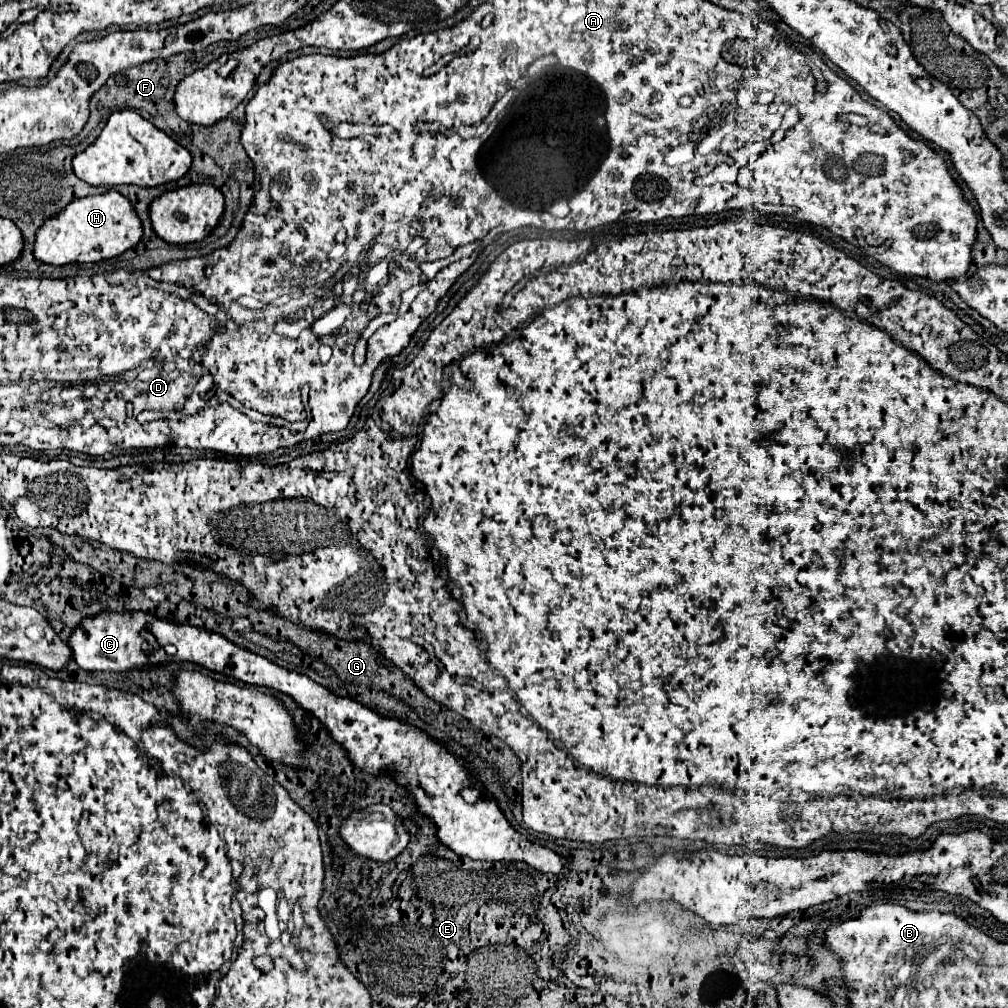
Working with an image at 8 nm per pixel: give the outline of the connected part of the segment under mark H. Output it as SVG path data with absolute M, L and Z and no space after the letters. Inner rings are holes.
M107 191L103 195L89 195L71 201L61 213L45 219L43 225L37 229L33 255L37 261L47 265L95 263L121 255L123 251L135 247L141 235L141 221L131 203L121 193Z

